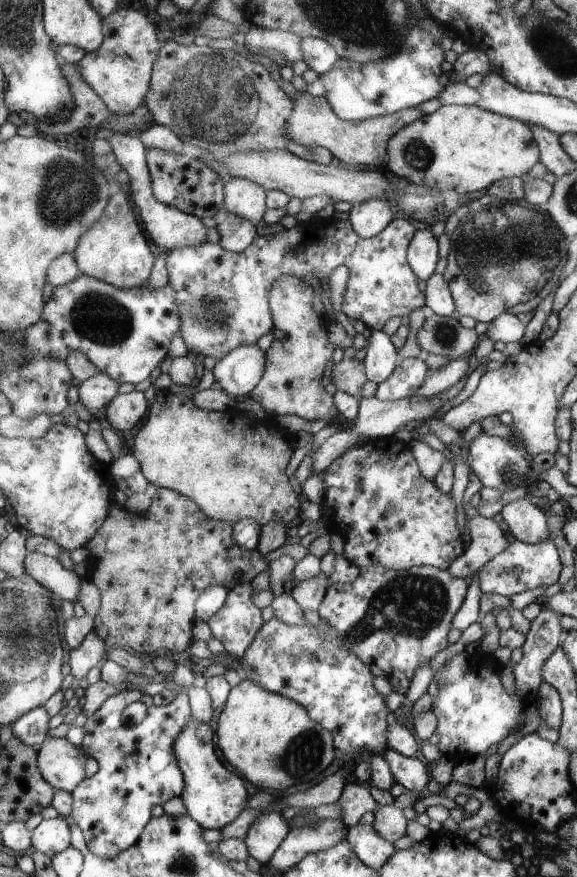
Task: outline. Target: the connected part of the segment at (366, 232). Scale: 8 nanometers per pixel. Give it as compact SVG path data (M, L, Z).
M372 199L351 206L348 221L351 227L366 238L374 237L394 220L395 208L384 199Z

